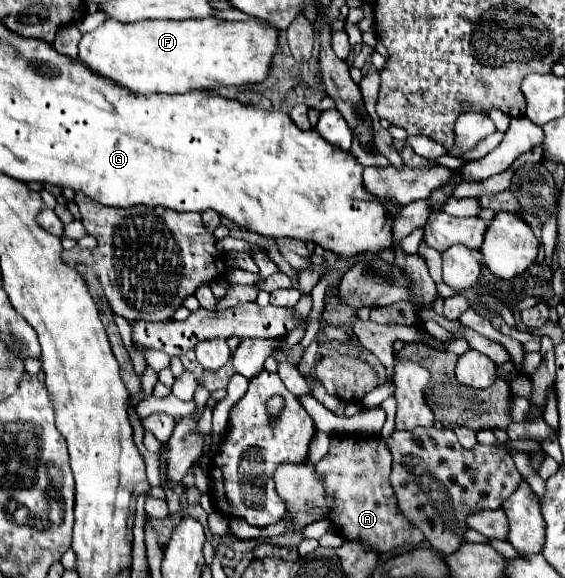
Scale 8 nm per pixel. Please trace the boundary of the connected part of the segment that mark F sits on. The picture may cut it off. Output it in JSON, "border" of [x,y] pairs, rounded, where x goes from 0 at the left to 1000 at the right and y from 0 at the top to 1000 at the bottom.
{"border":[[[386,31],[361,35],[244,35],[244,38],[202,38],[188,35],[173,52],[145,62],[138,76],[138,100],[170,128],[202,138],[230,159],[265,163],[329,163],[347,152],[375,156],[389,149],[439,149],[464,142],[478,121],[481,93],[488,90],[492,52],[453,35],[404,38]]]}

